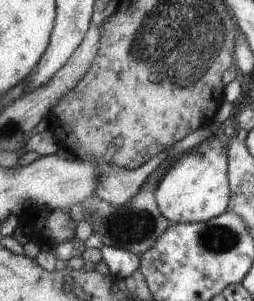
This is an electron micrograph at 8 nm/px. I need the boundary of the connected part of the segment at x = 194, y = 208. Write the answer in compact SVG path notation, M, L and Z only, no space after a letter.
M213 135L190 149L191 153L179 155L168 171L159 179L154 190L154 201L160 215L171 224L197 223L222 215L229 203L229 187L225 161L227 147Z

